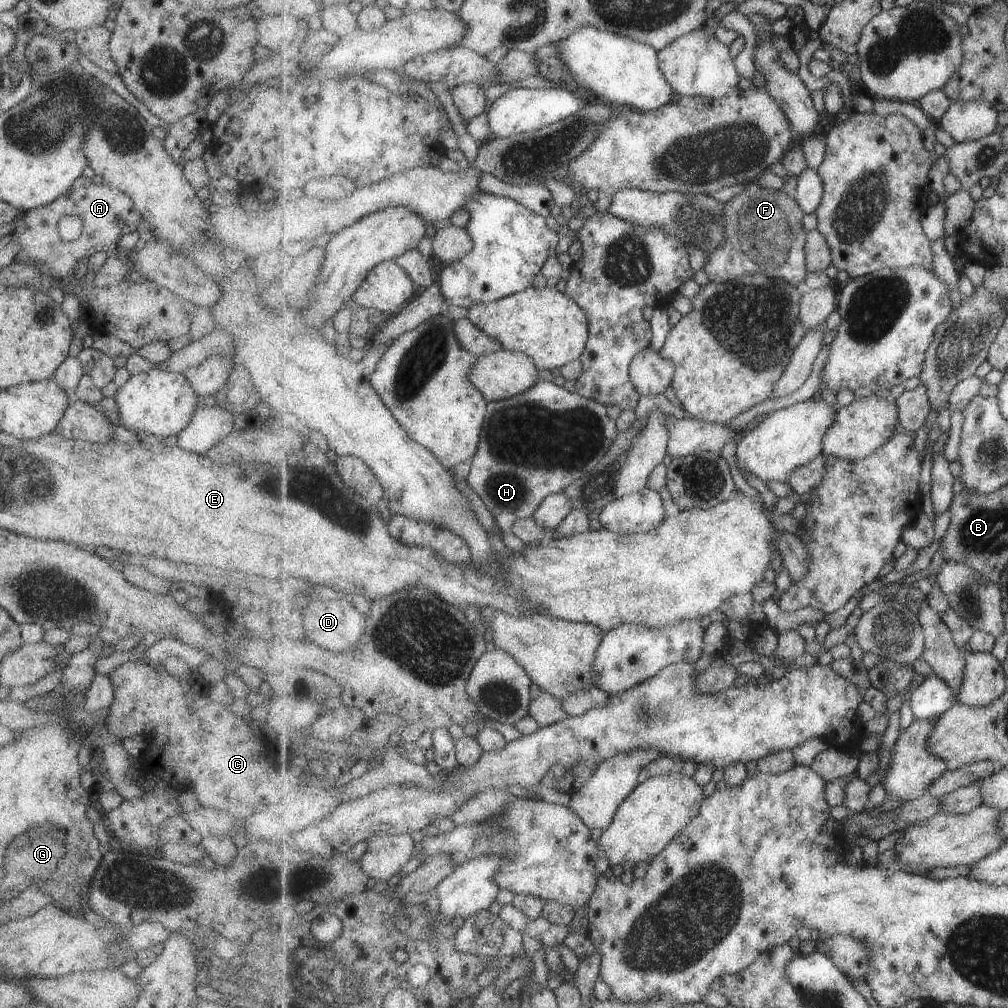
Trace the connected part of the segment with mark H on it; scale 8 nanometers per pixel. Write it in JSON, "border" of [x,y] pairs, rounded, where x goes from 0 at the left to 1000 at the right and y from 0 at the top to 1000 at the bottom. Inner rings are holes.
{"border":[[[535,377],[524,389],[484,399],[475,446],[468,455],[463,478],[490,513],[497,532],[501,532],[501,543],[514,549],[521,544],[520,538],[510,531],[508,521],[516,515],[530,513],[531,506],[544,493],[557,489],[566,478],[589,466],[606,445],[614,429],[611,417],[602,413],[600,401],[580,395],[574,389],[563,389],[548,379]]]}

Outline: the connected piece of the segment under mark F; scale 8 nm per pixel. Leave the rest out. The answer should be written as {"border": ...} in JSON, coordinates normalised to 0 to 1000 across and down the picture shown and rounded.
{"border":[[[752,182],[726,183],[704,191],[707,198],[719,201],[718,218],[720,237],[714,246],[702,254],[698,269],[706,280],[732,279],[736,273],[756,271],[782,282],[798,284],[800,264],[800,239],[798,224],[800,212],[789,194],[761,188]]]}

